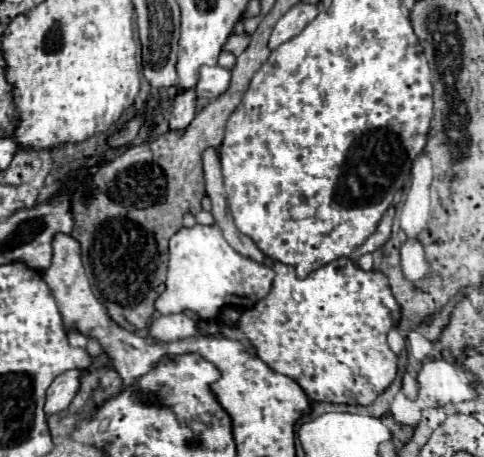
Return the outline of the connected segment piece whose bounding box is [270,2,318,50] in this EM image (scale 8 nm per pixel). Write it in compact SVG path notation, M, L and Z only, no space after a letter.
M298 2L294 8L290 8L276 24L272 36L270 36L270 50L278 48L280 44L288 42L296 34L300 34L308 22L312 22L318 16L318 4L304 4Z

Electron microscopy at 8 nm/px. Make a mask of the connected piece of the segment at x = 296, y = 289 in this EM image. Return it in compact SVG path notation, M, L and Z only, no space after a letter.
M338 258L332 264L310 272L304 280L296 276L294 266L274 262L272 268L276 278L270 294L254 304L254 308L242 312L238 328L222 326L222 336L250 340L262 362L266 362L274 372L294 378L314 402L352 406L372 404L392 384L398 372L398 356L390 350L386 334L396 326L396 322L400 322L400 304L390 290L388 278L376 270L364 272L350 258Z

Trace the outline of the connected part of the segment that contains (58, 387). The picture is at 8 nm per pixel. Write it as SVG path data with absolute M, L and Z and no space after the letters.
M68 370L66 374L60 374L50 390L48 390L48 398L46 398L46 414L54 414L54 412L60 412L60 410L66 410L68 404L72 402L74 394L78 392L78 386L80 386L80 376L84 372L80 370Z

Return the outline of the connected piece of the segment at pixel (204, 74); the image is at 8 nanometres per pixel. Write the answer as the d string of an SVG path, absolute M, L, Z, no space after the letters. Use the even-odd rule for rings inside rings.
M202 66L200 70L200 82L198 82L198 98L206 98L206 100L214 100L218 98L222 92L228 90L230 86L230 70L222 68L222 66Z

